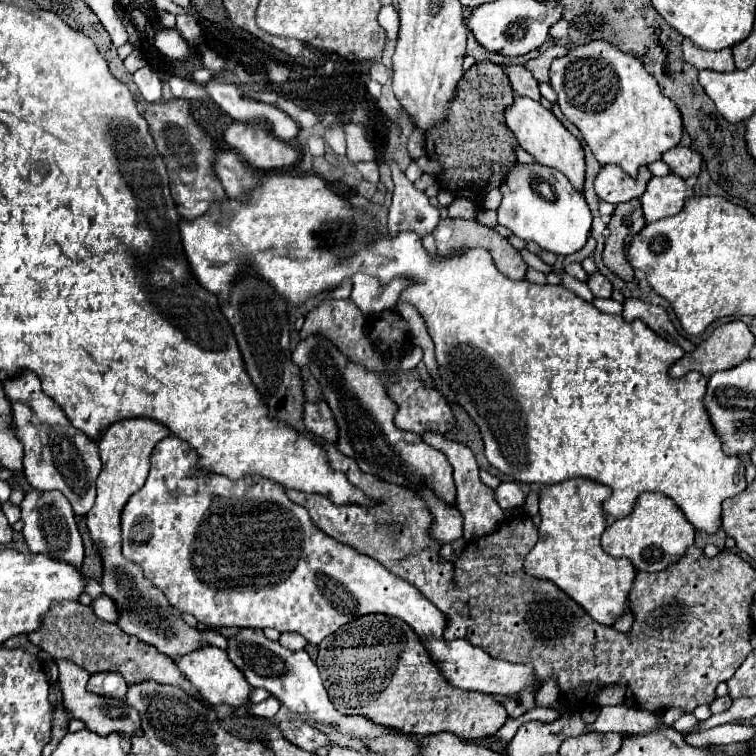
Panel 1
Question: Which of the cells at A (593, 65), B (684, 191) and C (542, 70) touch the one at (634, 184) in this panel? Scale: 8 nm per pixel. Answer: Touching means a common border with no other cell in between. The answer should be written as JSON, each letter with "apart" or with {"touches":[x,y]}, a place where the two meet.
{"A":{"touches":[624,170]},"B":{"touches":[645,187]},"C":"apart"}

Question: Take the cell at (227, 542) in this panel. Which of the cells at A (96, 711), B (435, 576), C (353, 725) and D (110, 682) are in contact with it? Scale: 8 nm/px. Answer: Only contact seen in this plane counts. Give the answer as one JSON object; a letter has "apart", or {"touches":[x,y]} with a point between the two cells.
{"A":"apart","B":{"touches":[376,561]},"C":{"touches":[251,627]},"D":"apart"}

